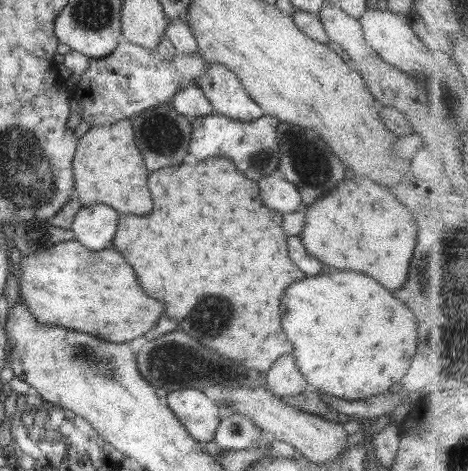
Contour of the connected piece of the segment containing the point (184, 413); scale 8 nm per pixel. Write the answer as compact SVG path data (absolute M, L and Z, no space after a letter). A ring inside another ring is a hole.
M190 386L169 392L166 403L194 440L201 444L214 440L223 417L217 401L208 398L200 388Z

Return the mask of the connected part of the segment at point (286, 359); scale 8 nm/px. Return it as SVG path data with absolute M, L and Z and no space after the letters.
M280 356L270 370L266 373L267 388L277 397L298 396L298 394L311 389L298 365L294 362L294 356Z

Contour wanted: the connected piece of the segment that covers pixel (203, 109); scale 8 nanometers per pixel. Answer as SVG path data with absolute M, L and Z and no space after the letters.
M196 85L178 90L171 99L174 110L192 122L198 117L214 114L212 103L206 98L202 89Z

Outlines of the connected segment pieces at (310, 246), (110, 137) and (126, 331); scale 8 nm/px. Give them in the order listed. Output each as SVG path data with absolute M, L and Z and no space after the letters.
M368 178L344 180L330 198L303 207L306 225L301 242L308 254L336 270L354 270L372 276L386 290L398 290L408 278L408 266L416 248L418 224L394 196Z
M122 119L114 124L91 127L85 133L76 149L72 168L76 198L84 206L104 204L116 213L144 216L152 210L152 200L148 192L148 170L144 158L136 148L134 127L130 119Z
M77 241L62 242L49 250L26 255L20 260L20 270L22 277L18 280L19 296L22 296L24 304L40 324L64 326L64 328L86 332L92 336L96 334L98 339L106 342L130 343L138 336L144 336L164 314L164 306L158 300L148 298L144 294L144 290L138 286L134 278L134 272L130 270L126 260L120 256L120 252L114 248L92 252Z

